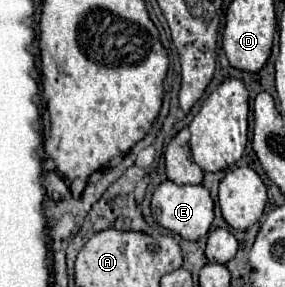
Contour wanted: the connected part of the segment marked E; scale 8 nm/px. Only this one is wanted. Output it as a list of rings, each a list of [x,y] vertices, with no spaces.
[[[167,180],[153,192],[151,216],[159,226],[163,226],[173,234],[179,234],[183,240],[199,240],[209,232],[209,226],[213,222],[213,200],[209,196],[209,190],[201,184],[177,186],[175,182]]]

